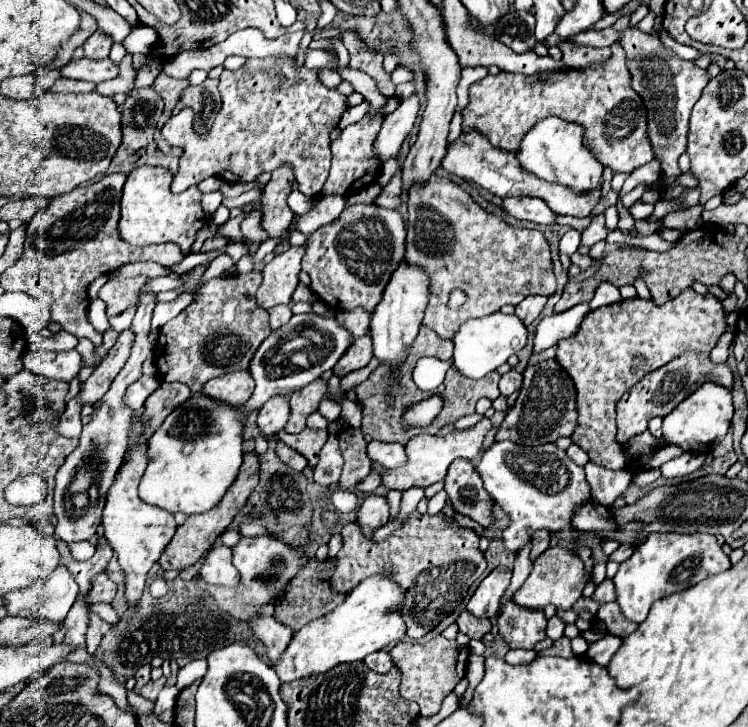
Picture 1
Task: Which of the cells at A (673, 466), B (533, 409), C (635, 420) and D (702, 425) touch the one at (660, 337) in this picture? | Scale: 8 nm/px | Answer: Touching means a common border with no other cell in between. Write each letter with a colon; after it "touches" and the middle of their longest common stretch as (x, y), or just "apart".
A: apart
B: touches (575, 395)
C: touches (640, 380)
D: apart

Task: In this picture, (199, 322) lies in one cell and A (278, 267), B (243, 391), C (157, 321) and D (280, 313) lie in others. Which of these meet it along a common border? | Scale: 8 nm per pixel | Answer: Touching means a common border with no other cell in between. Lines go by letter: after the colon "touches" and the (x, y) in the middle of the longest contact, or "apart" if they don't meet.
A: touches (257, 289)
B: touches (222, 374)
C: touches (179, 313)
D: touches (269, 321)

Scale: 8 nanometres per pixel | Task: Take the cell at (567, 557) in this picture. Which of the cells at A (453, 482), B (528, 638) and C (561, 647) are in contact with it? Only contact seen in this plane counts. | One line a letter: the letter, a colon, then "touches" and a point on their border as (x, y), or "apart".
A: apart
B: touches (525, 607)
C: apart

